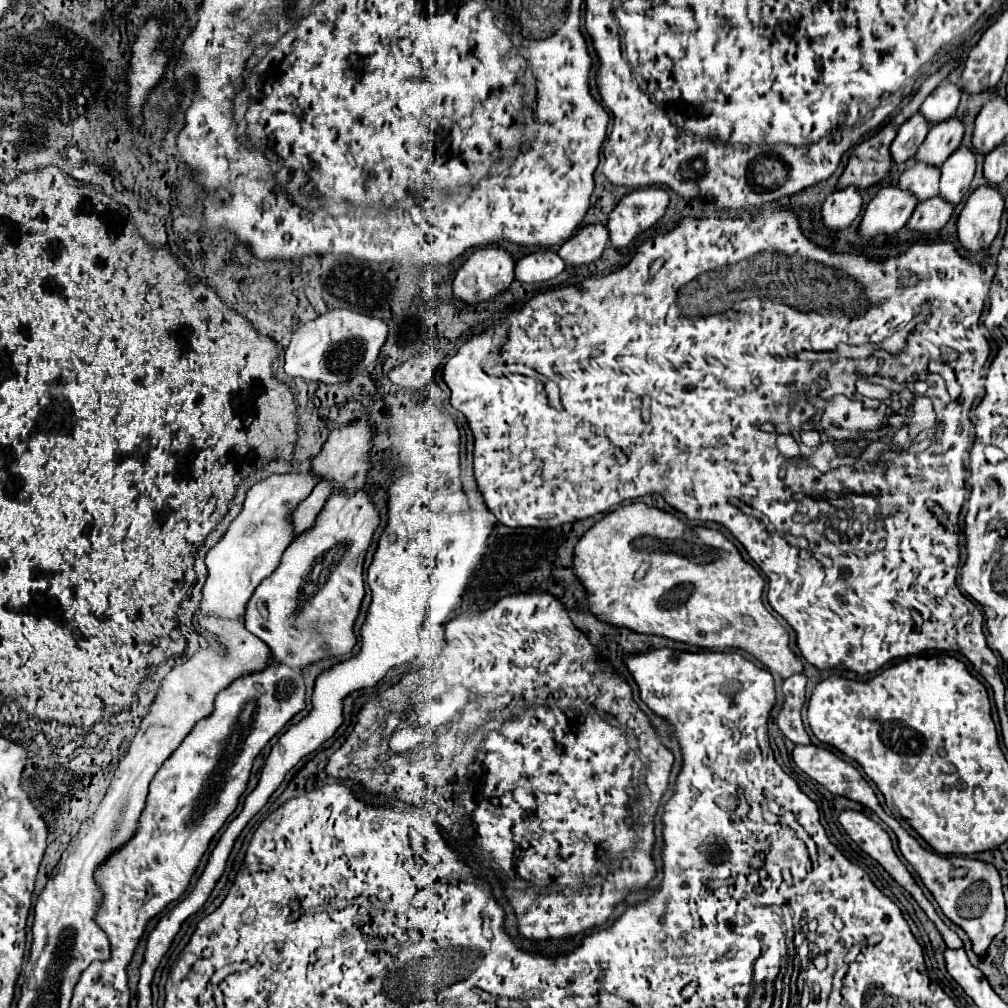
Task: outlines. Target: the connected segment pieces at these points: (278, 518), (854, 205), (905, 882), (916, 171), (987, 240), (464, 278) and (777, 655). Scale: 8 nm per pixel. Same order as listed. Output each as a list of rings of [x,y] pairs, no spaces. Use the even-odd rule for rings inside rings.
[[[313,472],[271,474],[247,490],[243,510],[229,524],[223,538],[205,554],[209,576],[203,586],[203,604],[195,618],[207,612],[223,618],[235,618],[243,614],[255,588],[279,566],[281,556],[293,538],[289,516],[297,504],[311,494],[311,490],[317,486],[317,480],[319,478]]]
[[[855,186],[833,192],[823,202],[823,222],[827,228],[847,228],[861,212],[863,198]]]
[[[845,810],[845,812],[841,812],[839,814],[839,822],[841,822],[841,826],[845,828],[845,832],[849,834],[849,838],[853,840],[853,842],[857,842],[859,846],[861,846],[861,850],[863,852],[867,852],[873,860],[877,860],[887,872],[889,872],[889,876],[899,884],[899,886],[903,886],[913,898],[915,898],[915,902],[921,906],[921,910],[929,916],[929,920],[937,926],[937,930],[939,930],[939,934],[941,934],[941,938],[943,938],[943,942],[945,942],[945,946],[947,948],[961,948],[963,946],[963,942],[961,942],[961,938],[949,928],[949,926],[945,926],[943,924],[943,920],[937,916],[937,912],[935,912],[935,908],[931,906],[931,902],[925,898],[925,894],[921,892],[921,888],[917,886],[917,882],[913,880],[913,876],[909,874],[909,870],[905,868],[905,864],[897,858],[897,854],[895,854],[895,850],[893,850],[893,844],[891,844],[891,838],[887,836],[887,832],[877,824],[877,822],[873,822],[871,818],[867,818],[863,812],[855,812],[855,810]]]
[[[915,162],[901,174],[899,188],[913,192],[917,196],[917,200],[923,202],[923,200],[939,194],[939,178],[941,178],[941,170],[937,166],[927,166],[925,162]]]
[[[979,186],[967,198],[959,220],[959,240],[967,250],[987,248],[999,232],[999,220],[1003,214],[1003,196],[993,186]]]
[[[497,246],[477,248],[457,270],[453,294],[463,302],[483,302],[513,282],[513,256]]]
[[[633,502],[605,514],[575,546],[575,578],[585,590],[587,610],[605,624],[629,628],[647,636],[663,636],[708,650],[743,650],[783,680],[803,672],[801,660],[789,648],[787,630],[773,618],[761,600],[765,580],[747,564],[733,542],[719,530],[689,528],[659,508]]]

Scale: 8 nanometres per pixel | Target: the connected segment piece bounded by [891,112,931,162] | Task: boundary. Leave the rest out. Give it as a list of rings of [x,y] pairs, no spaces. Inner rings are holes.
[[[921,112],[913,114],[897,132],[897,138],[891,144],[891,156],[895,162],[909,162],[917,148],[921,146],[923,138],[927,136],[931,124],[927,122],[927,118],[923,118]]]

